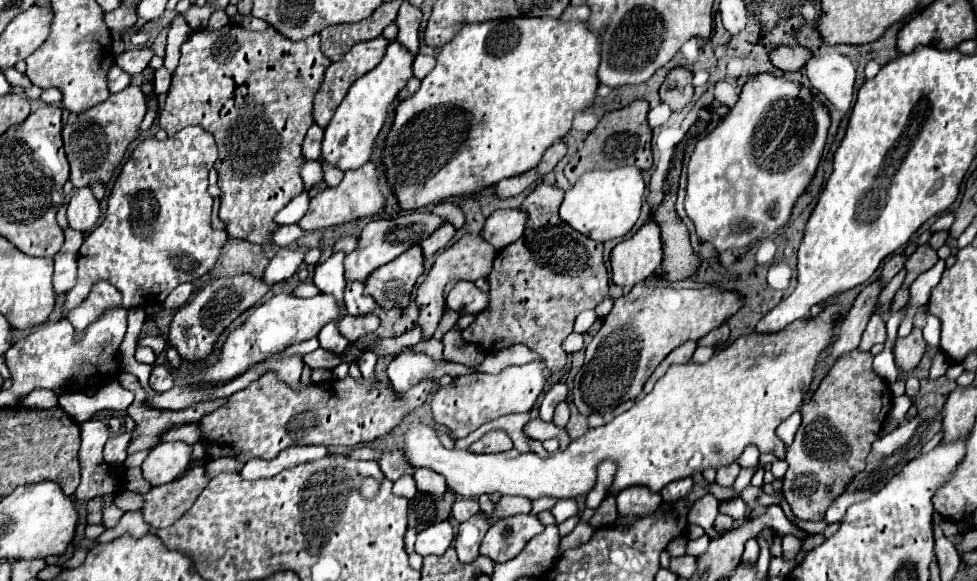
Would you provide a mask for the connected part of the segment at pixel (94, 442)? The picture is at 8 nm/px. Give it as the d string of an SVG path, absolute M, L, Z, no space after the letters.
M87 420L81 424L81 484L75 492L75 500L79 502L121 490L123 478L103 460L103 446L107 438L109 428L101 420Z

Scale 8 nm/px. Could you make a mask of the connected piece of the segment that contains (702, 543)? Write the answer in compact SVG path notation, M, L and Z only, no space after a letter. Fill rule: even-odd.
M705 534L705 536L701 536L701 538L695 538L695 540L689 540L687 538L687 554L689 556L701 556L705 550L707 550L707 546L709 546L709 536Z

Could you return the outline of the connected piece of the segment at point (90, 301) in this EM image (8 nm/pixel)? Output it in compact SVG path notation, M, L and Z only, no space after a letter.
M97 282L89 298L81 306L71 310L67 318L73 324L77 338L81 338L83 330L87 330L93 322L97 322L97 318L101 318L105 310L111 310L117 306L121 306L119 290L115 290L115 286L111 286L109 282Z

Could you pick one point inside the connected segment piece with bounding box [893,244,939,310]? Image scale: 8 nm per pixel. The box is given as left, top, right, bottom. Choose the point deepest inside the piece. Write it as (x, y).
(923, 258)

